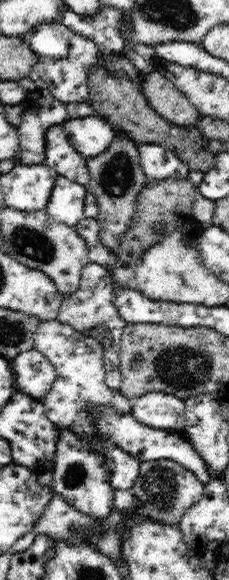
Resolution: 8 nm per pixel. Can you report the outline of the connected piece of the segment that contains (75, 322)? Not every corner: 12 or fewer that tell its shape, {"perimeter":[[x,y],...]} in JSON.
{"perimeter":[[90,262],[57,320],[104,348],[106,385],[121,384],[118,333],[127,322],[107,267]]}

